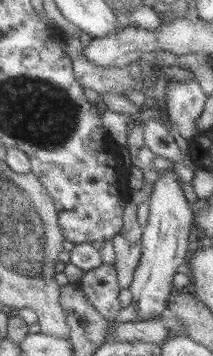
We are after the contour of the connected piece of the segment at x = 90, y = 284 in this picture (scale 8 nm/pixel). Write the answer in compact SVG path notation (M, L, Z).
M102 263L86 271L78 283L92 307L109 322L114 321L122 308L115 266Z

